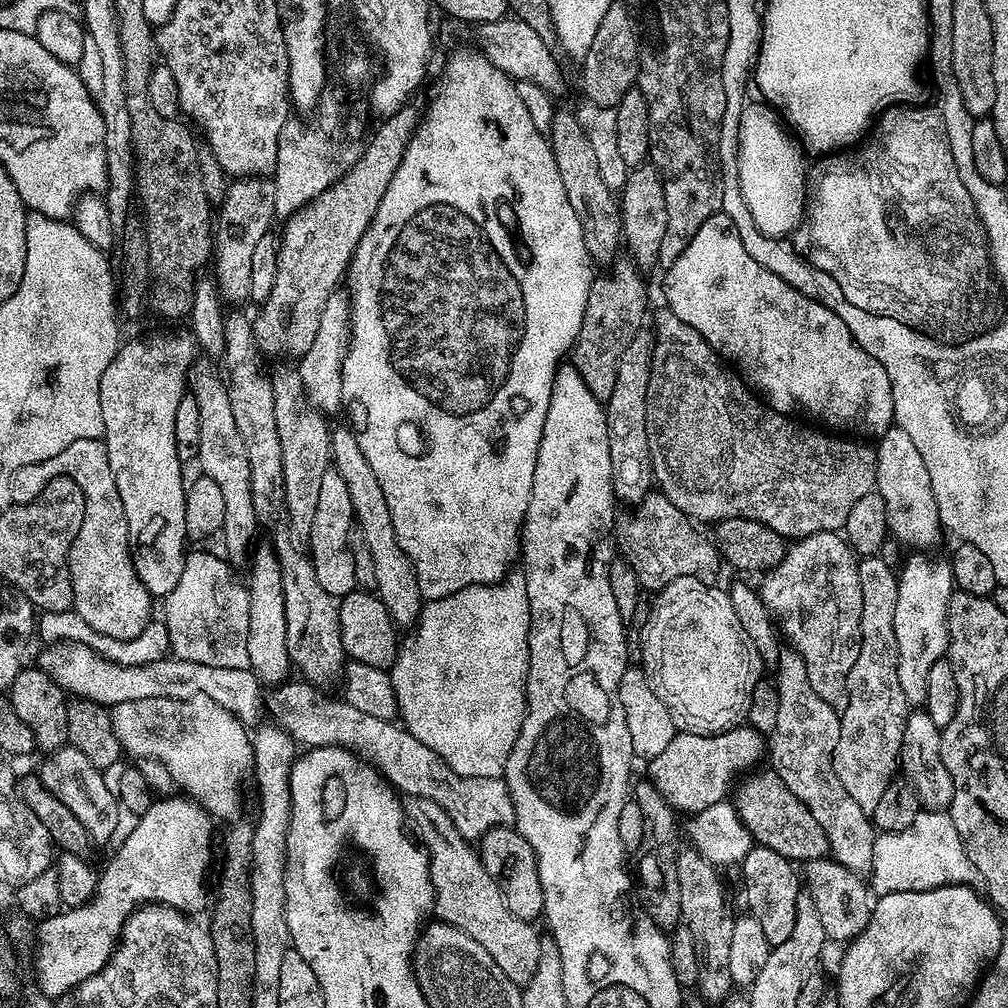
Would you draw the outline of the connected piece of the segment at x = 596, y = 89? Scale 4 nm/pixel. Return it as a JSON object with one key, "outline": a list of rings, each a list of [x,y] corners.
{"outline":[[[613,2],[610,10],[606,10],[602,22],[598,25],[598,31],[594,34],[594,42],[590,50],[582,58],[584,64],[580,68],[580,84],[584,87],[584,96],[596,108],[615,108],[622,102],[622,94],[626,94],[631,88],[636,87],[636,75],[640,69],[641,38],[636,23],[636,17],[628,9],[627,3]]]}

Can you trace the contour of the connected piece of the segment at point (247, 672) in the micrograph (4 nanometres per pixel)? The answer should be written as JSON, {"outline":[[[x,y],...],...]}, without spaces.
{"outline":[[[52,642],[45,648],[48,649],[41,654],[38,667],[50,674],[50,678],[54,678],[54,682],[58,682],[58,686],[72,698],[111,706],[138,698],[189,700],[201,696],[210,698],[210,702],[218,702],[222,710],[230,710],[230,714],[234,714],[246,726],[255,725],[264,712],[264,696],[260,693],[262,685],[249,667],[202,666],[202,662],[186,662],[175,658],[126,666],[106,659],[87,644]]]}

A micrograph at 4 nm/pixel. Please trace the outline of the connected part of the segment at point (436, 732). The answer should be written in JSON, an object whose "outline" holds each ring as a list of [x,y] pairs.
{"outline":[[[513,570],[499,584],[475,584],[466,590],[458,590],[441,600],[427,601],[421,607],[420,619],[414,625],[414,631],[411,633],[411,635],[413,634],[412,641],[409,642],[408,648],[401,647],[397,651],[396,661],[392,663],[390,675],[403,727],[407,728],[410,734],[414,734],[414,738],[418,738],[418,742],[422,742],[422,746],[430,746],[430,750],[434,750],[434,754],[438,754],[438,758],[442,758],[442,762],[446,762],[446,766],[450,766],[450,770],[454,770],[454,774],[466,778],[503,777],[504,767],[510,758],[510,750],[514,750],[514,742],[518,738],[520,727],[524,721],[524,711],[528,709],[529,630],[530,598],[526,594],[524,573],[520,570]]]}

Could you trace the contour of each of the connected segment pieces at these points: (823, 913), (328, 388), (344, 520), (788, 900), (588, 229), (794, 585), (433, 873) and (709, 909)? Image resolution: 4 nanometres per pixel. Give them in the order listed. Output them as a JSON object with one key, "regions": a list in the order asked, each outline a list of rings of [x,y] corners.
{"regions":[[[[825,858],[807,861],[802,868],[802,880],[810,898],[814,898],[816,917],[822,922],[822,930],[829,941],[837,940],[840,946],[844,946],[856,940],[862,930],[866,930],[872,917],[874,900],[861,873],[852,872],[838,861]]],[[[337,290],[330,294],[326,302],[326,310],[322,310],[322,322],[318,322],[318,334],[310,345],[310,350],[306,350],[306,354],[298,360],[304,395],[309,405],[321,413],[341,411],[344,359],[348,353],[348,341],[351,338],[352,301],[343,291]]],[[[330,466],[326,470],[326,475],[322,477],[322,487],[318,493],[318,507],[314,514],[314,522],[310,526],[310,534],[306,538],[306,544],[314,562],[314,574],[318,574],[318,582],[322,586],[322,590],[326,590],[326,594],[337,598],[349,596],[351,592],[357,591],[358,588],[355,580],[354,558],[349,548],[349,540],[353,535],[354,517],[352,515],[352,503],[350,502],[350,490],[346,488],[346,482],[342,480],[342,474],[336,472],[335,467]]],[[[754,846],[738,865],[738,872],[744,875],[747,911],[758,918],[762,930],[766,933],[766,942],[773,946],[786,942],[786,938],[790,938],[794,930],[794,918],[798,914],[798,894],[802,891],[797,865],[778,854],[778,850]]],[[[560,106],[552,119],[552,129],[546,135],[552,145],[554,162],[558,162],[558,174],[562,174],[562,186],[566,186],[566,198],[570,198],[574,214],[578,214],[578,222],[582,222],[586,250],[597,265],[611,265],[618,256],[616,247],[622,244],[620,202],[617,193],[611,192],[606,182],[602,182],[594,149],[590,147],[588,129],[570,109]]],[[[815,532],[809,536],[801,536],[787,549],[785,558],[780,564],[765,571],[762,578],[764,581],[758,584],[758,591],[762,602],[767,606],[768,611],[778,621],[779,631],[782,633],[783,639],[789,640],[791,647],[806,662],[806,674],[810,674],[810,686],[814,686],[818,698],[822,698],[822,702],[826,702],[826,706],[830,706],[835,712],[843,712],[844,707],[848,705],[848,679],[850,678],[850,666],[854,666],[854,658],[858,658],[858,650],[860,649],[860,623],[862,622],[862,582],[858,582],[858,557],[849,546],[847,539],[840,532]]],[[[412,798],[407,801],[406,816],[411,823],[412,820],[416,823],[419,839],[426,849],[428,873],[436,891],[435,915],[440,915],[437,917],[443,923],[454,924],[474,938],[474,942],[494,958],[498,970],[502,970],[510,982],[528,985],[538,970],[541,933],[536,932],[537,925],[510,914],[510,906],[506,906],[498,882],[490,878],[477,849],[456,829],[442,806]]],[[[688,846],[685,849],[676,854],[680,919],[683,927],[694,934],[694,947],[698,950],[698,992],[708,1000],[720,1002],[734,988],[730,978],[730,942],[736,916],[728,909],[728,896],[724,893],[723,878],[716,873],[719,872],[717,865],[711,864],[695,848]]]]}

